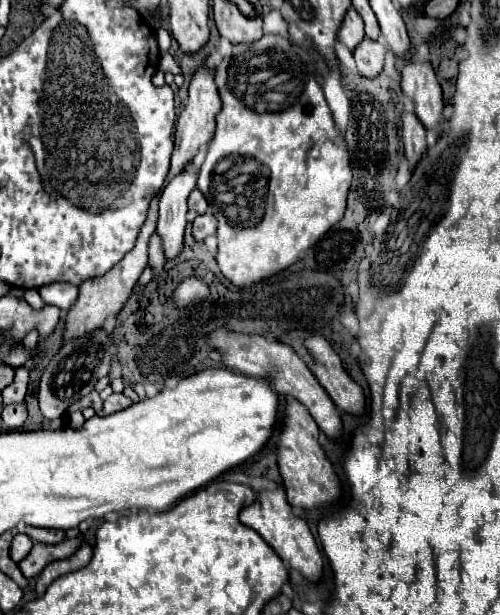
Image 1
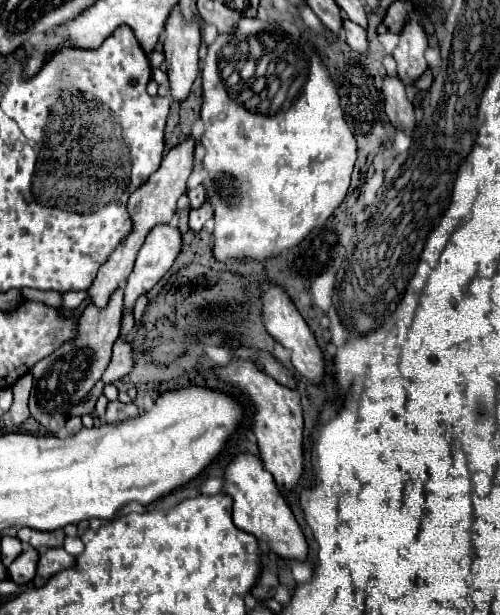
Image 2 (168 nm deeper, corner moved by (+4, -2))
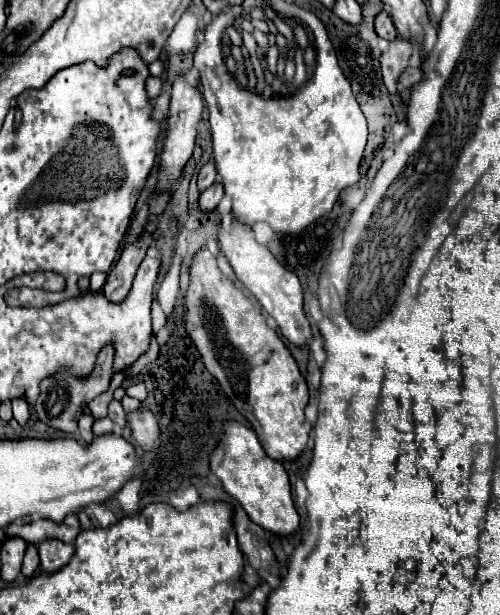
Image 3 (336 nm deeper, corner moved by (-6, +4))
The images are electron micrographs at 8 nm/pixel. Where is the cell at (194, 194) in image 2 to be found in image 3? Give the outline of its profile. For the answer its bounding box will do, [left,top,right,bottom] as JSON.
[198,160,216,192]

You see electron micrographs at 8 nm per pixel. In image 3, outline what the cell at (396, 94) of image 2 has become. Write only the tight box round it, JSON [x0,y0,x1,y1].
[380,38,412,92]

